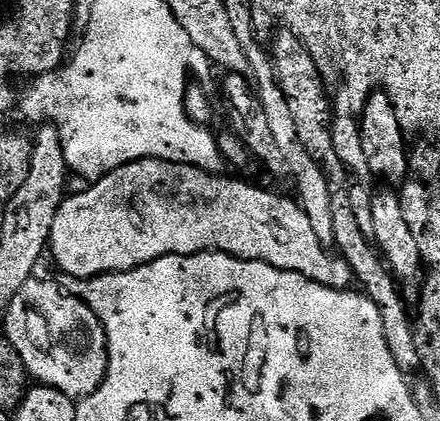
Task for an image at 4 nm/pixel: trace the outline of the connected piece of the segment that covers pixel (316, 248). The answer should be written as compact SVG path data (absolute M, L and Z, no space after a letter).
M158 158L123 164L107 176L86 185L89 186L86 190L70 193L64 199L51 228L48 249L51 254L53 252L53 258L63 273L80 280L100 278L102 274L124 274L127 270L146 266L148 262L172 254L187 256L216 252L230 254L244 262L262 262L271 268L295 272L332 290L348 290L354 285L349 265L340 254L321 245L319 236L315 236L307 221L307 212L303 212L296 200L284 193L272 194L241 178L224 178L223 175L203 170L200 166Z

